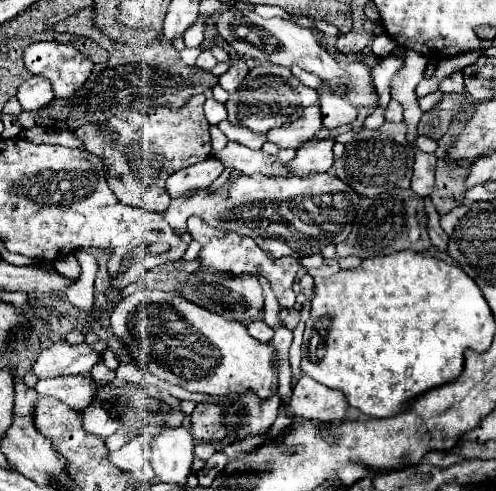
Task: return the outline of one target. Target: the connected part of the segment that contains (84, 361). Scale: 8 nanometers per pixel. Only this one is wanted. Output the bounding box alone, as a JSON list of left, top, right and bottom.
[30,341,102,379]

